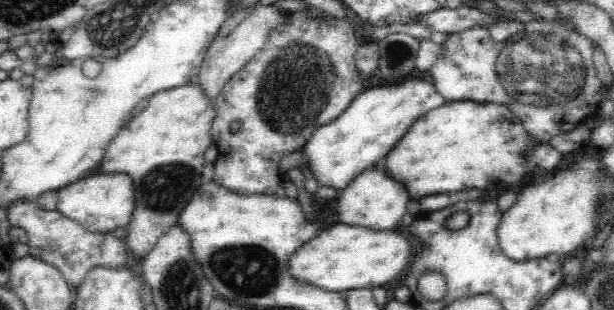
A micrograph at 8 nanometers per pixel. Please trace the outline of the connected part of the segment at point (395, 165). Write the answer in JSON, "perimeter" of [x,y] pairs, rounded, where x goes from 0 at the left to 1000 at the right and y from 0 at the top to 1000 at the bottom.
{"perimeter":[[[728,326],[725,335],[718,339],[718,345],[712,345],[708,352],[702,352],[689,371],[689,377],[682,377],[679,390],[673,390],[673,403],[666,403],[663,416],[663,429],[653,442],[653,455],[647,455],[647,468],[643,468],[642,481],[634,487],[634,497],[621,519],[617,542],[624,542],[634,568],[640,568],[640,574],[647,577],[647,587],[653,587],[653,597],[663,606],[663,619],[666,619],[666,635],[669,642],[678,642],[682,648],[687,635],[694,629],[705,629],[710,623],[735,623],[735,616],[757,616],[757,610],[793,610],[793,616],[803,616],[803,629],[800,635],[806,635],[806,629],[816,629],[816,623],[822,623],[836,590],[842,590],[842,584],[849,584],[852,568],[862,552],[871,552],[871,545],[894,545],[894,552],[909,548],[912,539],[917,539],[927,519],[927,500],[917,500],[910,494],[910,487],[904,484],[893,461],[883,458],[881,465],[875,465],[871,471],[871,487],[860,500],[860,458],[862,458],[862,429],[858,419],[852,413],[852,400],[849,400],[849,387],[829,355],[829,348],[805,332],[783,332],[775,326]]]}

